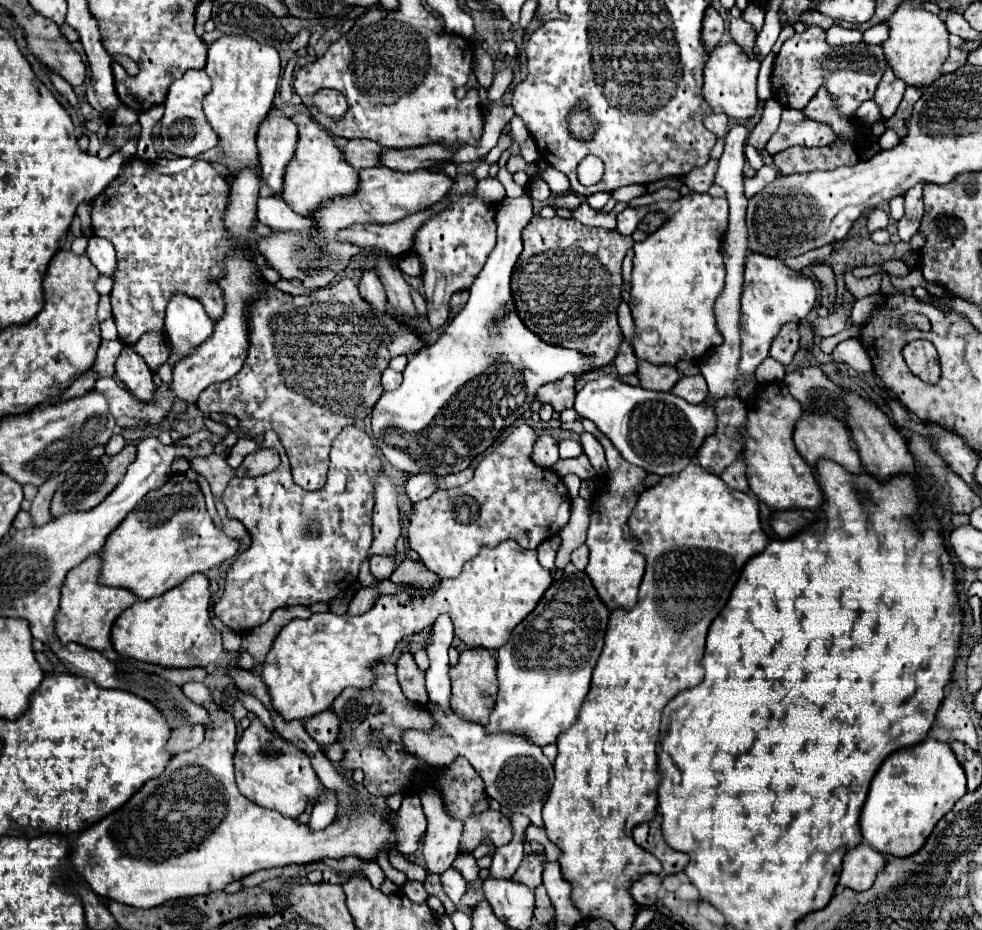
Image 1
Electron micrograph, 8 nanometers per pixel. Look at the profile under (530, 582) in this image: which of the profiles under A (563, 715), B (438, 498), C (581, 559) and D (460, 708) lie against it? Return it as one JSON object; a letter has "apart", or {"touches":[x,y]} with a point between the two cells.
{"A":{"touches":[521,622]},"B":{"touches":[488,546]},"C":"apart","D":{"touches":[481,647]}}

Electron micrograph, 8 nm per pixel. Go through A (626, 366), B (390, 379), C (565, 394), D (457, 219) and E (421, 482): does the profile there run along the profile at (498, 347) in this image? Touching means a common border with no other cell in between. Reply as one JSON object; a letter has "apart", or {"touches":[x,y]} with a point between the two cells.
{"A":"apart","B":{"touches":[399,384]},"C":{"touches":[555,381]},"D":{"touches":[491,250]},"E":{"touches":[425,473]}}

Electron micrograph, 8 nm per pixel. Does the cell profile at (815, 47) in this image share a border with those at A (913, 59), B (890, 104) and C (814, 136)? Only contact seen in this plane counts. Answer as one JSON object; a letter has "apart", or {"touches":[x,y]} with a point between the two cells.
{"A":{"touches":[884,54]},"B":{"touches":[879,81]},"C":{"touches":[792,109]}}

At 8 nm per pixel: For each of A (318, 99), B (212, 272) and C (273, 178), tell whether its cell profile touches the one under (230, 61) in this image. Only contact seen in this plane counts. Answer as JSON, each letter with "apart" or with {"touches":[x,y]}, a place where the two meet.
{"A":"apart","B":{"touches":[202,159]},"C":{"touches":[257,134]}}

